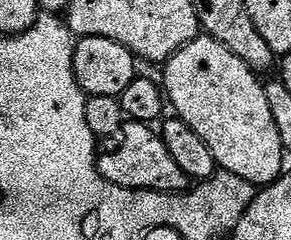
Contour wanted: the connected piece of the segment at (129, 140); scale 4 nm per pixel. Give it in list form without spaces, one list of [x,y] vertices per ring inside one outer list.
[[[126,121],[121,140],[99,158],[101,175],[116,186],[128,190],[154,190],[160,194],[179,194],[188,191],[191,179],[175,164],[175,156],[167,152],[167,144],[152,125]]]

